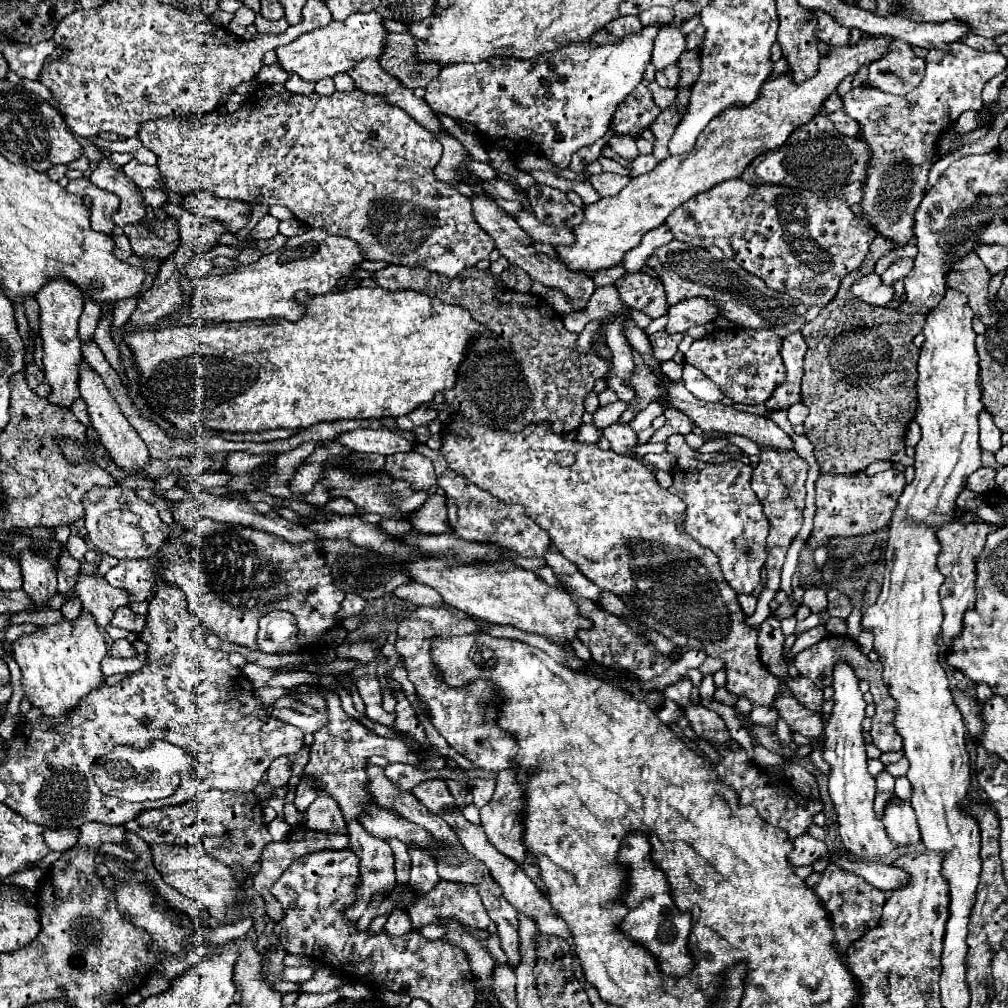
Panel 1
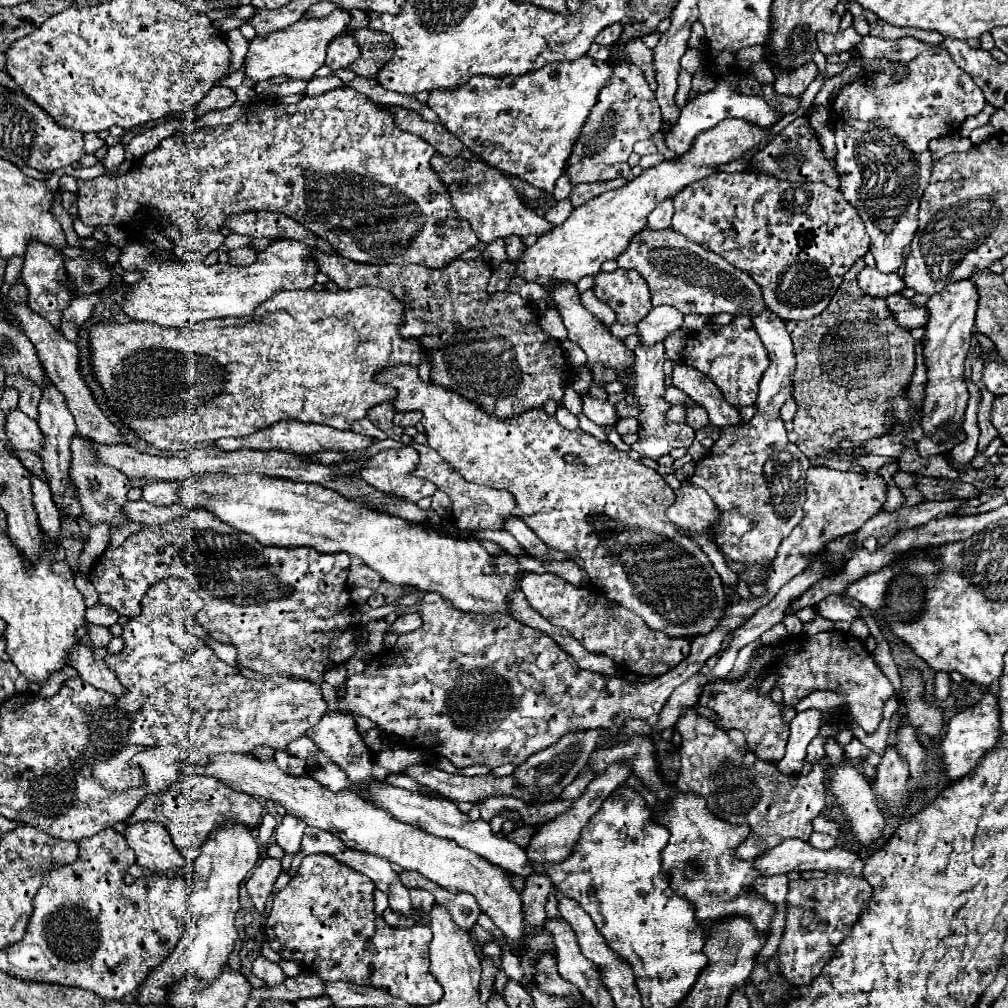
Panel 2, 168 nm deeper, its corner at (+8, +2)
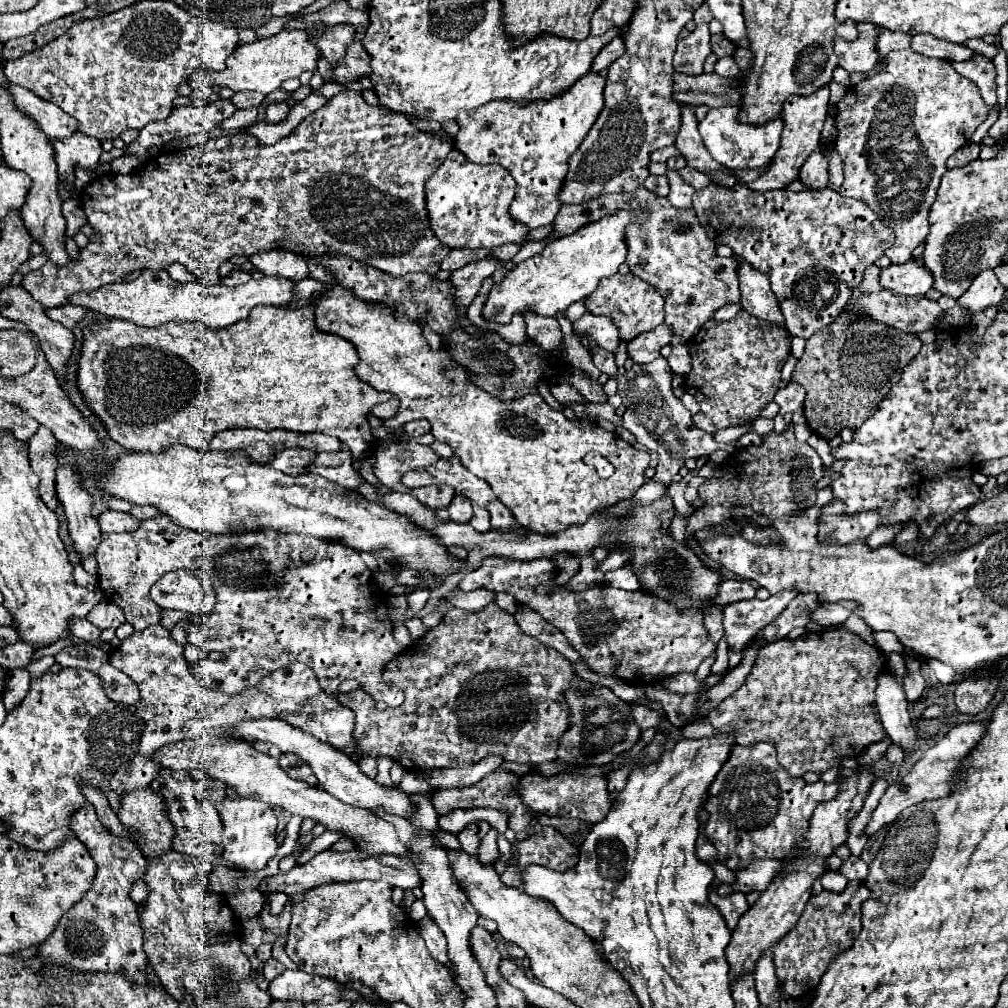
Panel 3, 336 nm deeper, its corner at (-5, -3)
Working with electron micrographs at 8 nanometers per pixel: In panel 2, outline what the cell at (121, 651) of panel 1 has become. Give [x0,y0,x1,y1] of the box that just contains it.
[87,625,113,647]

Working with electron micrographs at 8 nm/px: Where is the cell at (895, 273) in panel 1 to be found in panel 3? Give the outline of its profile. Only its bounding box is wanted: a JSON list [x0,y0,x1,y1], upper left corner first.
[836,48,990,264]

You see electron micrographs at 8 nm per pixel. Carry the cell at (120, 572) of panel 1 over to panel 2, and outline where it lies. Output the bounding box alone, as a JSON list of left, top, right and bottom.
[87,513,359,683]

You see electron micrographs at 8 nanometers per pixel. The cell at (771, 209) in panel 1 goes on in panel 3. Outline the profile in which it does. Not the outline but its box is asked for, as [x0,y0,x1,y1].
[694,182,894,340]

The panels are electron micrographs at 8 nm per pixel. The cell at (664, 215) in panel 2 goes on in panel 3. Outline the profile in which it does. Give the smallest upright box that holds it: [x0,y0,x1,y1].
[666,170,696,210]

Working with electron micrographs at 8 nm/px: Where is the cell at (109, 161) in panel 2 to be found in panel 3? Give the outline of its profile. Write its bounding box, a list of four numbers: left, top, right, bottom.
[126,100,236,158]

